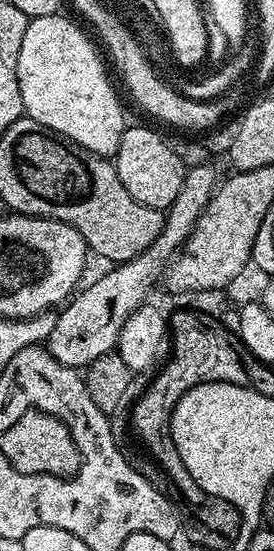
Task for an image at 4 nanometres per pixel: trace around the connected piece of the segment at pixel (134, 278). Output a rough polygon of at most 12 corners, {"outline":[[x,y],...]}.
{"outline":[[189,169],[146,252],[108,268],[56,314],[46,348],[86,368],[116,350],[216,193]]}

